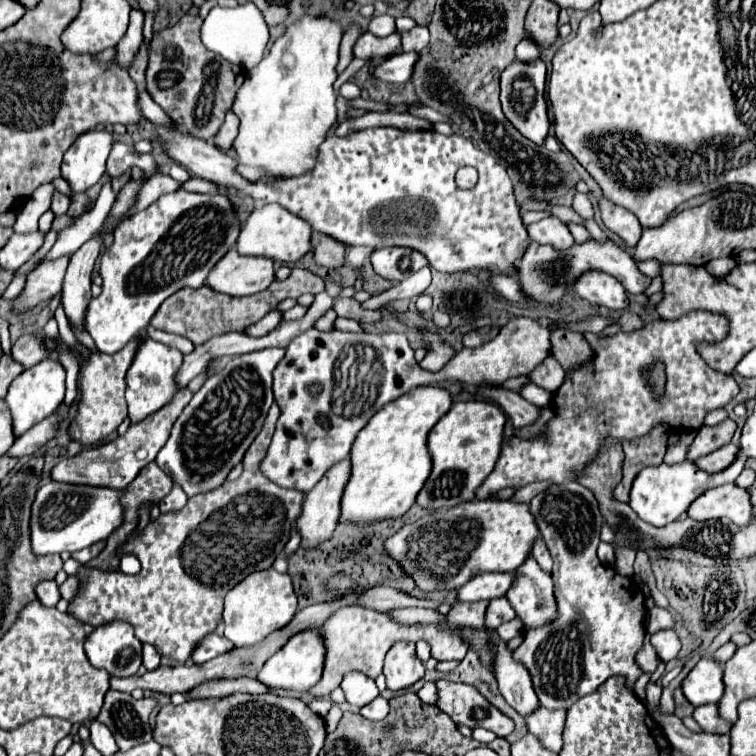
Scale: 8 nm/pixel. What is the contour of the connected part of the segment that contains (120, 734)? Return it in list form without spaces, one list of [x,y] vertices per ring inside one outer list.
[[[110,689],[96,719],[112,731],[118,747],[122,751],[128,751],[130,747],[152,739],[152,727],[148,723],[148,717],[154,705],[156,699],[144,697],[138,701],[130,693]]]

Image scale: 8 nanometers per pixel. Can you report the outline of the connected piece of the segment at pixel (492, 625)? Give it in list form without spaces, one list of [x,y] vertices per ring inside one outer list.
[[[496,597],[494,601],[490,601],[488,609],[486,609],[486,615],[484,615],[484,627],[488,629],[496,629],[498,625],[514,619],[516,613],[514,609],[510,607],[508,599],[506,597]]]

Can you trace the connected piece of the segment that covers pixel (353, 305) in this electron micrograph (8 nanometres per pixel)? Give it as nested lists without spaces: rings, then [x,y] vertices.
[[[338,297],[334,301],[332,309],[338,313],[338,317],[356,319],[356,321],[362,321],[362,323],[378,323],[380,321],[380,311],[362,309],[362,305],[354,297]]]

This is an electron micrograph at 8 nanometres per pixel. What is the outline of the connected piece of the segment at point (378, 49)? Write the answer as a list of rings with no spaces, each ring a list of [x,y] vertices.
[[[369,31],[362,34],[353,47],[354,57],[364,60],[387,57],[401,46],[400,36],[393,32],[386,38],[377,38]]]

